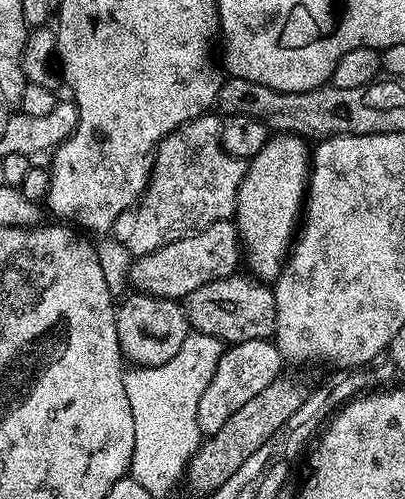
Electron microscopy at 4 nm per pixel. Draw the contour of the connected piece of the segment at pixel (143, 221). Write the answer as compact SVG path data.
M205 114L178 126L159 144L152 157L148 185L135 208L124 212L110 232L133 257L157 252L178 238L203 232L214 222L232 220L245 161L230 155L220 141L219 115Z

